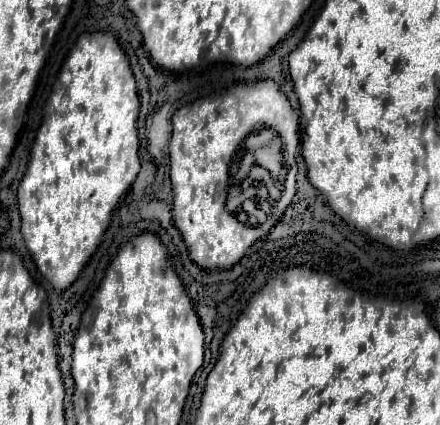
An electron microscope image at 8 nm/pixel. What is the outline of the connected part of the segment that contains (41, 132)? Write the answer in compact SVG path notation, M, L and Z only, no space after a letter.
M85 31L71 47L43 107L43 121L31 145L25 175L17 189L23 239L35 257L41 275L55 287L67 289L95 253L109 225L111 211L139 173L137 115L139 93L131 63L111 31Z

